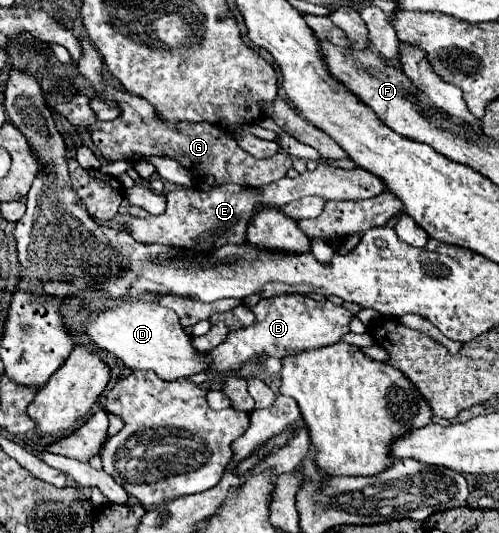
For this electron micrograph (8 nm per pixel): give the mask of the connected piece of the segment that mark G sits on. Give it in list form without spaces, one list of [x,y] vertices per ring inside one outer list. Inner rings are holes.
[[[86,40],[80,42],[84,46],[84,56],[78,62],[78,72],[90,80],[92,88],[100,98],[104,98],[104,94],[110,94],[110,98],[120,106],[120,116],[116,120],[94,122],[88,126],[88,134],[104,160],[110,162],[124,158],[136,162],[146,156],[166,156],[180,162],[186,170],[192,172],[196,180],[212,176],[216,184],[234,182],[242,186],[262,186],[286,176],[286,172],[290,170],[292,160],[282,150],[276,156],[260,160],[242,150],[230,134],[224,134],[224,130],[214,130],[212,126],[164,126],[162,122],[156,122],[156,118],[152,118],[152,106],[148,106],[148,102],[136,98],[134,94],[126,94],[124,90],[114,88],[104,80],[100,54]]]

